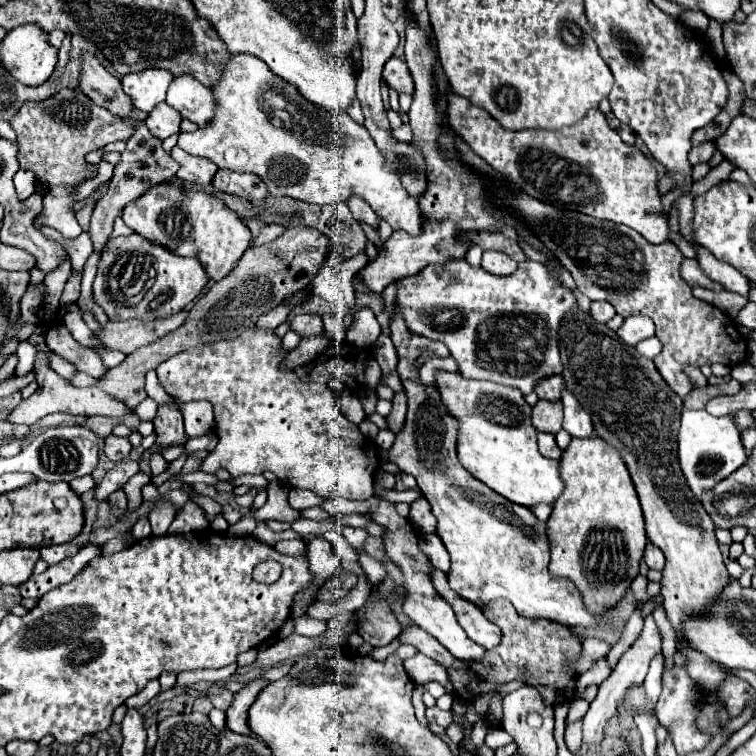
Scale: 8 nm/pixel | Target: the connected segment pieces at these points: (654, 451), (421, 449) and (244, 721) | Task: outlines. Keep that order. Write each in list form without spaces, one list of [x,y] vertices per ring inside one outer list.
[[[580,306],[570,308],[570,312],[562,318],[560,330],[558,330],[558,348],[562,356],[562,378],[568,386],[568,390],[576,396],[582,408],[586,408],[592,416],[594,432],[604,442],[618,448],[622,454],[622,460],[626,462],[626,468],[630,472],[630,478],[634,482],[634,488],[640,498],[640,506],[646,520],[646,534],[648,540],[658,546],[664,556],[664,572],[660,580],[660,594],[664,598],[662,606],[668,614],[668,620],[672,622],[672,628],[678,632],[680,624],[686,616],[702,612],[706,606],[714,604],[716,596],[728,584],[730,576],[726,572],[726,566],[722,562],[722,554],[718,548],[718,540],[714,536],[714,524],[700,504],[700,500],[692,494],[678,462],[678,428],[680,428],[680,412],[682,412],[682,400],[674,394],[674,390],[664,382],[660,372],[656,370],[654,362],[640,356],[636,348],[618,342],[618,334],[610,330],[606,324],[596,322],[590,314],[582,312]]]
[[[396,312],[390,322],[390,338],[398,352],[396,370],[408,394],[408,414],[406,414],[404,428],[396,434],[396,440],[392,448],[388,450],[388,460],[394,462],[400,468],[400,472],[410,472],[418,480],[418,488],[422,490],[424,498],[432,506],[432,512],[438,520],[436,534],[442,538],[450,554],[450,562],[452,562],[452,568],[448,574],[450,588],[478,606],[486,604],[492,598],[508,598],[514,604],[514,608],[526,618],[548,618],[548,620],[564,622],[568,626],[594,626],[596,628],[602,616],[594,616],[586,610],[586,606],[582,604],[580,592],[576,592],[576,586],[570,580],[552,578],[548,574],[550,552],[548,552],[546,524],[540,522],[528,508],[512,504],[510,500],[496,496],[496,492],[492,492],[486,484],[480,484],[476,478],[472,478],[472,474],[464,466],[460,466],[456,458],[456,432],[458,432],[456,418],[452,418],[448,410],[444,408],[444,404],[440,402],[438,390],[434,386],[422,386],[414,364],[408,364],[420,356],[422,348],[430,348],[436,356],[442,356],[442,358],[450,354],[448,348],[442,342],[424,340],[422,336],[408,332],[400,312]]]
[[[252,680],[240,692],[234,694],[234,700],[232,700],[230,708],[226,710],[226,728],[228,730],[238,732],[238,734],[256,736],[248,726],[248,710],[264,686],[268,686],[268,680]]]

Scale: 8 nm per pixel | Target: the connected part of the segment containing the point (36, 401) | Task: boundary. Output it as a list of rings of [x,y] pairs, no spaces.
[[[38,324],[36,330],[26,338],[26,342],[32,342],[36,346],[36,360],[32,366],[32,372],[36,374],[36,381],[39,385],[38,392],[26,400],[22,400],[14,412],[8,416],[8,422],[12,424],[28,424],[32,426],[34,422],[38,422],[40,418],[54,414],[54,412],[66,412],[66,414],[74,414],[74,416],[126,416],[132,414],[132,408],[128,408],[124,402],[120,402],[118,398],[106,394],[100,388],[76,388],[72,386],[68,380],[64,380],[62,376],[58,376],[52,368],[50,368],[50,354],[52,350],[46,346],[46,328],[44,324]]]

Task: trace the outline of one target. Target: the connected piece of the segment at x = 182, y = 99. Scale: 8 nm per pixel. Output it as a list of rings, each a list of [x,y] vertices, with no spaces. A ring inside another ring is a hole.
[[[176,76],[168,88],[166,104],[176,108],[182,118],[206,128],[216,112],[216,98],[214,92],[202,86],[192,76]]]

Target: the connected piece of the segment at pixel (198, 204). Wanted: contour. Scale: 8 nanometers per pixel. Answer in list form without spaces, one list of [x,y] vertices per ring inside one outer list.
[[[170,184],[150,188],[122,210],[122,218],[146,240],[160,244],[178,256],[198,258],[214,282],[222,280],[238,266],[252,240],[248,226],[232,210],[224,208],[216,196],[204,192],[180,192],[180,188],[172,188]]]

